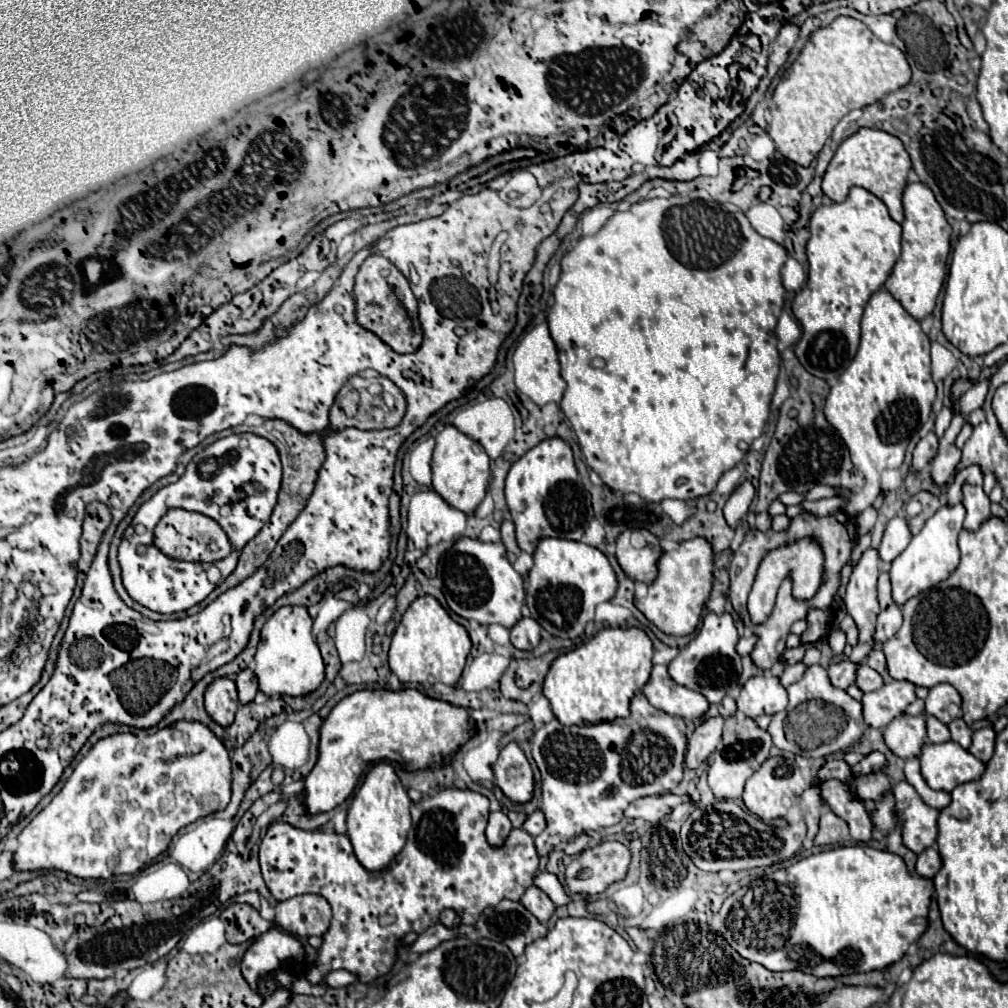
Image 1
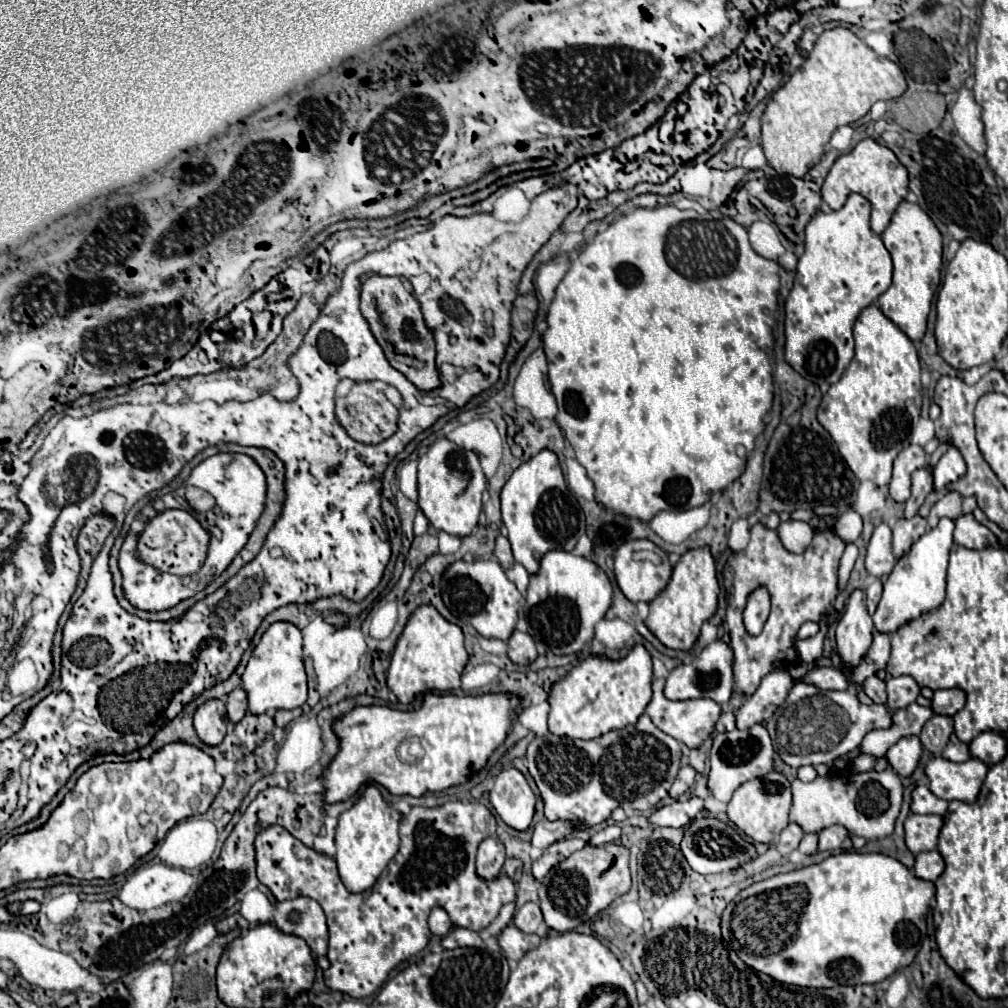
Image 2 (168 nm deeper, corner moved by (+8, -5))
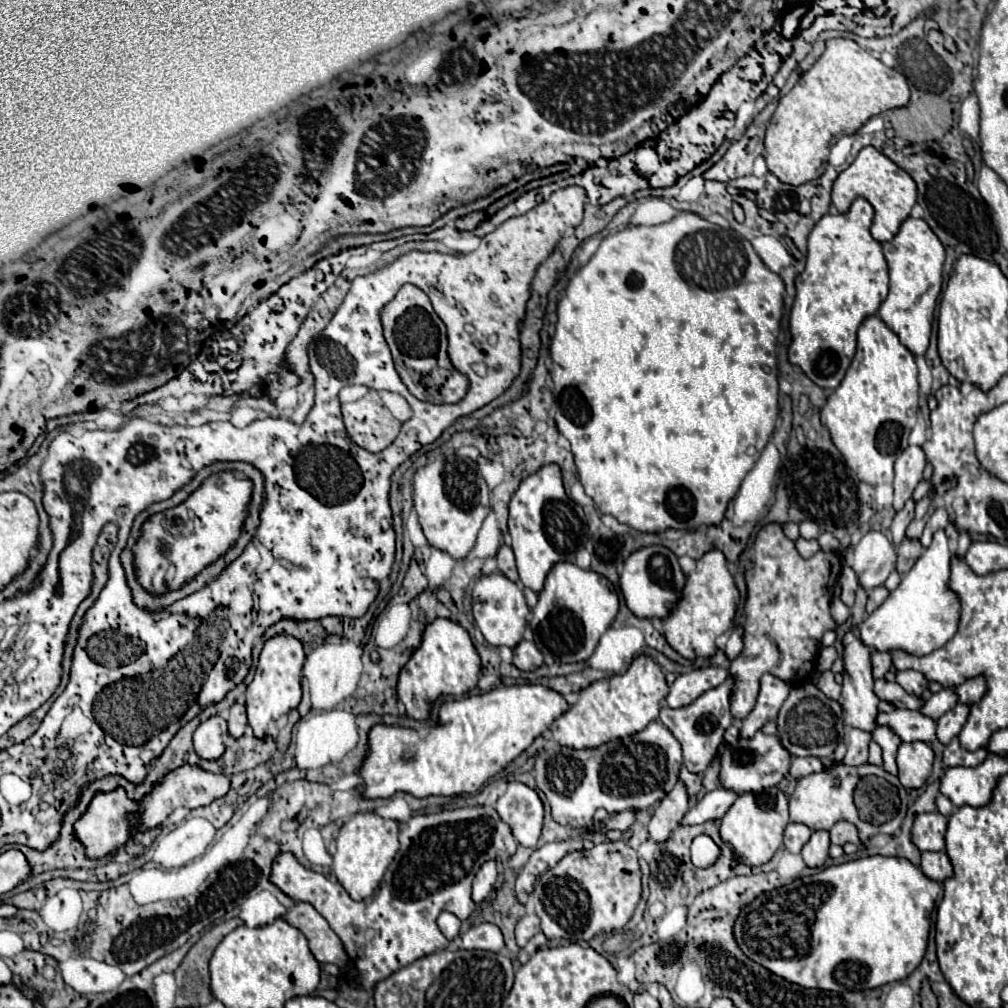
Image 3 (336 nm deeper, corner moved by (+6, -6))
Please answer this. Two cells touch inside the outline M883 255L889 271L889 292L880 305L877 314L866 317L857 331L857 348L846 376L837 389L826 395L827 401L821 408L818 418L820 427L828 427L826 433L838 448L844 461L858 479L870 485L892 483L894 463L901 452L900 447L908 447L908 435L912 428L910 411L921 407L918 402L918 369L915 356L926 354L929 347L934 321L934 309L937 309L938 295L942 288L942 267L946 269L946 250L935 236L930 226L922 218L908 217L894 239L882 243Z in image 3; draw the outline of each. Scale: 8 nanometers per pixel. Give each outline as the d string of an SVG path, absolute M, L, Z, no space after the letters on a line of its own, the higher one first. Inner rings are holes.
M908 217L894 239L882 243L883 255L889 271L889 292L878 309L878 317L892 329L900 343L914 356L926 354L929 347L937 309L938 295L942 288L942 267L946 269L946 250L935 236L930 226L922 218Z
M878 314L866 317L857 331L857 348L846 376L837 389L826 395L827 401L821 408L818 418L820 427L828 427L826 433L838 448L844 461L858 479L870 485L892 483L894 480L894 463L901 452L900 447L908 447L908 435L912 428L910 411L921 407L918 402L918 369L915 356L900 343L898 335L889 329Z

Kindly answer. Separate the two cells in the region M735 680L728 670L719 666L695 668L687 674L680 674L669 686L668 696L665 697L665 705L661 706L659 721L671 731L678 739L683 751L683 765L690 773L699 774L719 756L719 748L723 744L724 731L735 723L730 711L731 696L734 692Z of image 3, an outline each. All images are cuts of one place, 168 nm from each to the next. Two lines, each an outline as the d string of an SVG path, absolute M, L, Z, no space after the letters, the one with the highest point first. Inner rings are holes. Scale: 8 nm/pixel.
M719 666L695 668L687 674L680 674L674 683L669 686L665 705L671 707L671 709L686 707L706 691L719 687L728 675L729 671Z
M729 674L719 687L706 691L686 707L671 709L667 705L661 706L659 721L678 739L683 751L683 765L690 773L699 774L704 772L708 765L719 756L724 731L735 723L730 711L734 686L734 677Z

